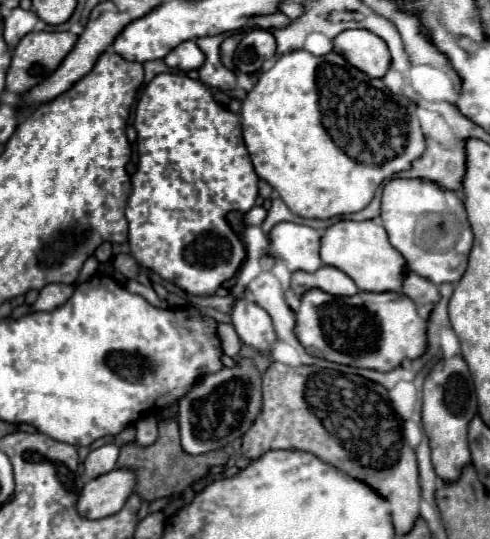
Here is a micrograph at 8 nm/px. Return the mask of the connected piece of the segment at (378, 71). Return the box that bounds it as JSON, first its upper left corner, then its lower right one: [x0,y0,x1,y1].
[335,29,391,77]

